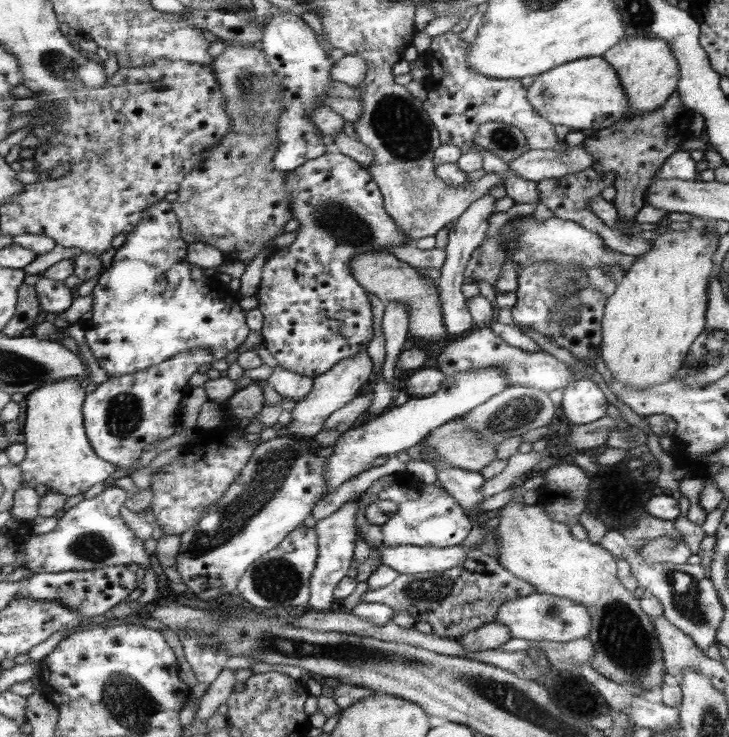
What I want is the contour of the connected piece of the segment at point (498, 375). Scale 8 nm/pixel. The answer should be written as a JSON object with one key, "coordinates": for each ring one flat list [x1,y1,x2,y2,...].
{"coordinates":[[499,366,479,368,476,372,459,372,451,378,445,378,436,394,422,398,410,397,400,406,392,404,381,415,373,416,372,420,352,427,339,436,333,446,334,452,328,456,325,468,329,477,329,488,326,494,336,491,347,480,370,468,372,461,378,456,395,455,416,446,438,427,466,415,508,386,509,380,505,379,505,372,501,372]]}

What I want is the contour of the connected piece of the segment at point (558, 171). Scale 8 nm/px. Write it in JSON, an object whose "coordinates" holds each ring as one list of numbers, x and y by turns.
{"coordinates":[[566,144,566,149,560,152,529,149,522,157,508,163,508,168,525,180,532,180,538,184,586,170,592,166,592,162,594,157,590,155,590,152,586,152,586,146]]}

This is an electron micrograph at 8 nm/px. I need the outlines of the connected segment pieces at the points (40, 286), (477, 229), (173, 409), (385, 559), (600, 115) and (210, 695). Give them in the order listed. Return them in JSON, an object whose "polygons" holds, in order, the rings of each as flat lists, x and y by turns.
{"polygons":[[[43,274,39,275,39,277,40,280,33,287,44,315,57,317,59,313,72,306,75,296,71,288,61,281,50,280]],[[486,194,484,197,476,200,465,213,449,226,448,244,445,247,446,258,444,265,439,270,441,273,437,285,440,291,441,308,450,338,456,338,474,330,475,322,471,317,471,312,467,307,467,298,462,293,464,284,465,269,468,265,473,252,483,243,486,230,488,230,488,219,494,214,497,200]],[[193,348,193,350,174,355,172,359,165,360,164,363,148,367,145,371,133,372,132,375,115,376,99,384,92,393,85,396,84,402,85,431,94,452,102,460,116,464,118,469,128,469,139,462,140,454,149,444,170,438,178,424,178,400,186,396,190,376,198,372,205,364,209,364,218,374,224,374,229,367,225,358,215,357,210,349]],[[394,545,376,547,382,565,389,566,400,574,440,572,461,565,465,550,460,546,446,548]],[[600,56,574,60,552,68,552,70,541,75,536,75,528,89,528,99,536,111,546,117,546,120,555,125,562,124,562,126,567,126,571,131,598,131,609,128,630,114,629,97,625,93,625,87,621,83,617,69]],[[224,669,220,675,202,696,195,717,207,720,217,711,221,704,228,701,228,698,233,694,234,685,236,684,236,674,234,670]]]}

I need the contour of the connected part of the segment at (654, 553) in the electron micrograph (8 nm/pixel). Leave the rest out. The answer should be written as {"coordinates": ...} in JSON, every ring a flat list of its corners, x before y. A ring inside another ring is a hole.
{"coordinates":[[661,536,656,540,648,540,642,543,644,545,639,548,639,551,648,564,665,562,684,564,692,556,690,547,682,538]]}

